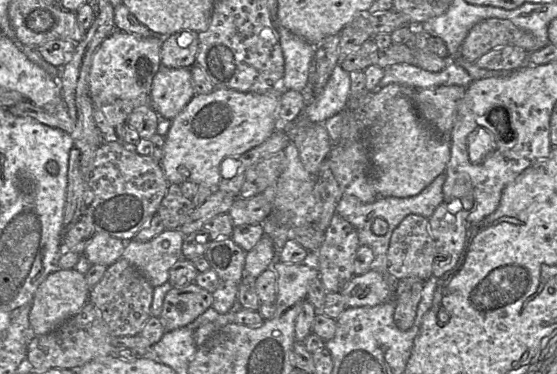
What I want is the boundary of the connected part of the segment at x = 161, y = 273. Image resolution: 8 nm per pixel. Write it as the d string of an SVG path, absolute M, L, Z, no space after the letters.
M167 230L153 239L141 242L132 239L125 244L121 259L137 268L153 288L163 285L169 279L171 267L182 256L185 235L179 230Z

